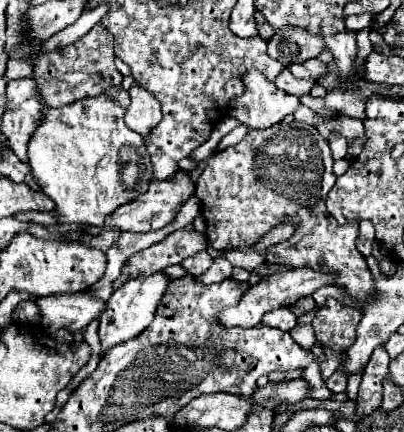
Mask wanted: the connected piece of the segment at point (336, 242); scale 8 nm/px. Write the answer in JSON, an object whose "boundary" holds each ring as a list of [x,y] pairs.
{"boundary":[[[278,122],[266,130],[250,130],[242,142],[236,146],[230,146],[224,152],[218,152],[210,156],[204,164],[204,170],[196,184],[196,196],[202,202],[202,216],[206,220],[206,238],[208,244],[216,250],[230,250],[230,248],[244,248],[254,246],[270,228],[284,222],[286,216],[290,216],[290,222],[298,222],[296,234],[282,244],[274,244],[266,250],[266,264],[280,264],[286,268],[312,268],[316,272],[336,272],[340,276],[334,278],[334,286],[344,288],[346,294],[352,300],[358,300],[360,306],[372,298],[376,292],[372,274],[366,266],[364,256],[356,250],[356,238],[358,238],[358,222],[350,222],[344,226],[338,226],[334,218],[330,218],[326,210],[326,194],[334,186],[336,176],[332,172],[334,158],[330,154],[328,140],[312,126],[304,122]]]}

